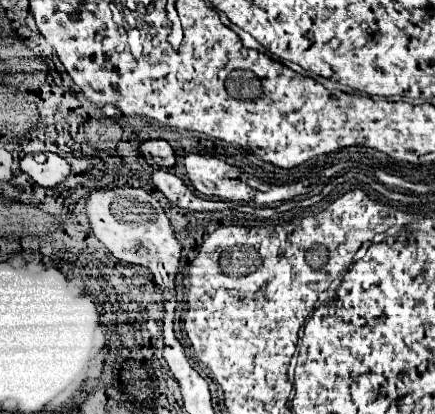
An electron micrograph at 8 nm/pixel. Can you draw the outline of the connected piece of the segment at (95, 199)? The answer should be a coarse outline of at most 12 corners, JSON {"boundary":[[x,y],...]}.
{"boundary":[[94,189],[86,215],[116,259],[174,287],[182,247],[162,205]]}

